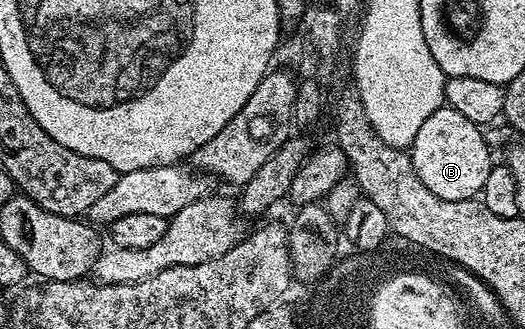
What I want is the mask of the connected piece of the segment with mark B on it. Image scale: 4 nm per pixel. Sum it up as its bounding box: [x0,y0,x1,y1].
[411,107,495,201]

